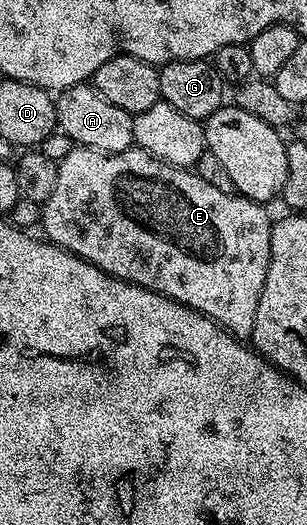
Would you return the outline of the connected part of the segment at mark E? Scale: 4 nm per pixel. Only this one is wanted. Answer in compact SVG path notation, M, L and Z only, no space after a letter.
M75 146L60 160L57 168L57 185L53 188L53 196L42 203L43 230L50 241L56 246L61 246L71 254L76 254L86 262L92 262L105 273L120 278L123 282L131 282L135 286L143 286L146 290L152 290L158 294L164 294L166 298L172 298L174 302L180 302L183 306L193 308L201 312L207 318L213 318L220 326L231 331L236 338L247 340L251 337L253 320L257 316L257 300L261 300L261 288L265 288L265 276L269 272L269 260L271 259L271 227L273 218L267 215L268 207L244 198L238 192L221 192L221 188L213 188L209 180L201 180L198 172L181 166L170 166L169 163L154 158L149 152L138 148L132 148L116 154L106 154L100 150L94 150L88 146Z

